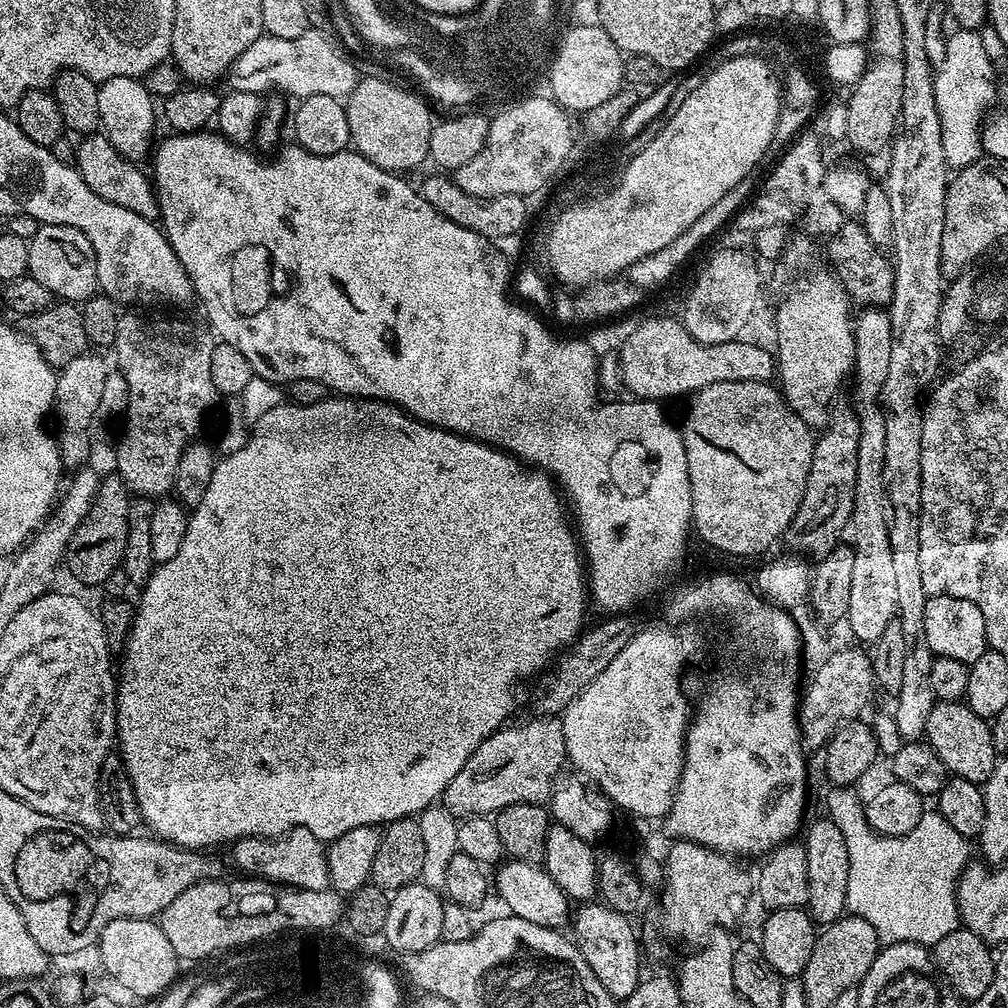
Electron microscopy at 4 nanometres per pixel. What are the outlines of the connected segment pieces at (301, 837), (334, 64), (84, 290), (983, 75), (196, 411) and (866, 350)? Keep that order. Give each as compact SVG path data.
M292 828L275 838L242 838L231 845L230 851L233 862L244 871L241 873L249 877L302 890L322 890L329 887L328 849L325 841L310 834L310 830L305 828Z
M316 26L298 34L298 38L274 38L267 34L261 36L228 67L226 81L231 91L248 91L268 94L271 88L289 92L295 98L330 94L337 98L346 98L354 90L358 73L352 63L353 57L327 31L319 32Z
M41 224L37 233L28 240L28 249L28 275L42 282L42 286L46 286L53 297L64 302L83 302L97 295L94 246L90 246L90 238L86 238L82 230L57 224Z
M961 28L954 32L944 44L944 61L939 61L934 72L934 102L938 106L944 162L949 169L959 170L982 154L980 130L996 96L996 68L979 31Z
M121 315L118 322L118 334L114 345L114 353L116 352L115 367L126 378L126 386L130 386L130 398L128 399L128 407L124 420L124 437L120 440L120 445L116 448L116 468L124 485L128 488L129 493L138 496L147 496L149 498L164 498L169 495L176 487L176 467L178 460L182 458L182 454L187 450L189 444L197 439L196 436L200 432L200 427L204 424L204 415L208 412L208 407L215 400L218 400L218 393L214 386L214 381L210 378L210 354L214 343L214 336L211 331L203 323L191 324L188 320L147 320L144 316L128 316Z
M872 306L855 319L855 362L852 371L854 405L859 422L858 465L855 479L855 504L850 521L851 548L854 550L853 582L850 585L850 603L845 616L849 633L855 641L871 644L886 630L897 615L898 589L895 565L892 564L888 528L888 503L882 482L883 459L886 454L886 422L880 403L885 385L893 328L885 309Z

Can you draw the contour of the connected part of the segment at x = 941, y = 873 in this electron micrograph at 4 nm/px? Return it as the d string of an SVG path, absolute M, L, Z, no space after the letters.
M836 786L831 790L833 792L828 796L826 816L838 826L838 830L842 830L842 834L846 838L846 854L850 854L850 882L846 882L847 911L853 916L866 918L866 922L870 922L870 926L874 926L874 930L878 930L878 938L885 945L914 942L925 946L935 946L942 938L946 938L946 934L950 934L956 928L961 927L960 907L956 901L956 887L960 881L960 876L964 873L964 867L970 863L970 856L968 856L969 837L958 834L958 830L954 830L954 826L950 826L950 822L946 822L946 818L942 818L940 813L935 810L925 810L921 816L921 821L904 836L881 836L868 825L865 801L863 799L852 800L853 789L851 787Z

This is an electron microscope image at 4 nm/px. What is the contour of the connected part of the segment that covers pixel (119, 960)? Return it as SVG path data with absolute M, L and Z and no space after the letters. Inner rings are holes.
M132 916L118 918L102 930L98 947L100 968L108 971L108 976L114 983L141 996L141 1001L147 1002L164 996L178 980L176 971L182 967L181 961L155 919L136 920Z

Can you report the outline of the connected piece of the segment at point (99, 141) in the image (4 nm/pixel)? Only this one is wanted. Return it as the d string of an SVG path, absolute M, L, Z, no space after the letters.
M102 132L91 133L77 143L76 167L90 190L93 190L94 194L98 194L106 202L123 206L132 210L134 214L138 214L139 217L153 222L159 219L160 204L157 202L155 187L149 175L138 169L140 167L133 161L118 154Z

